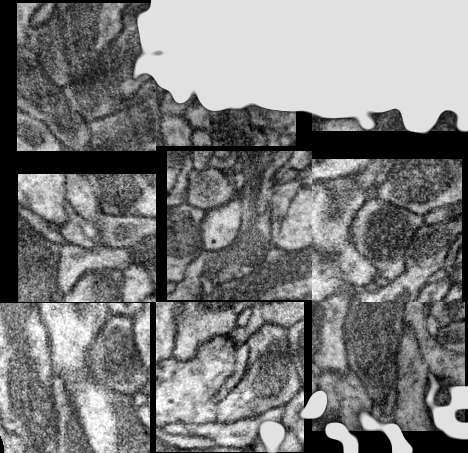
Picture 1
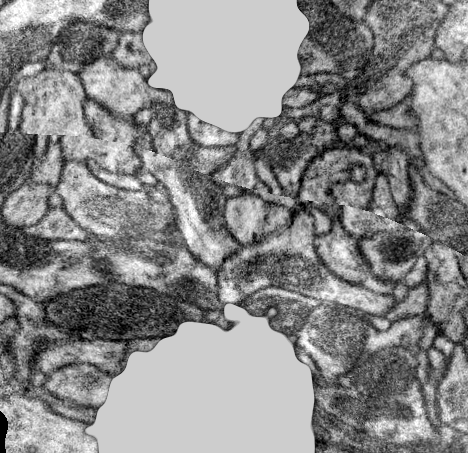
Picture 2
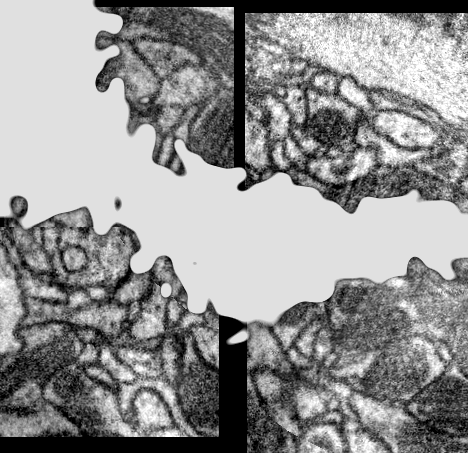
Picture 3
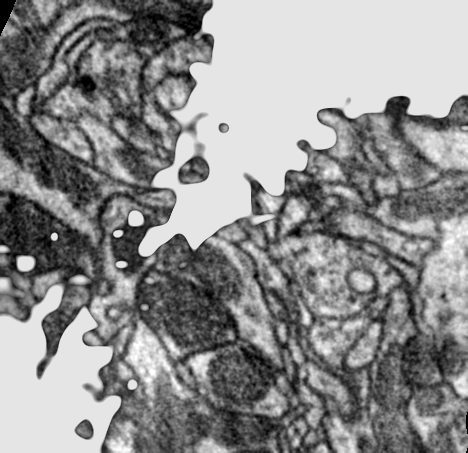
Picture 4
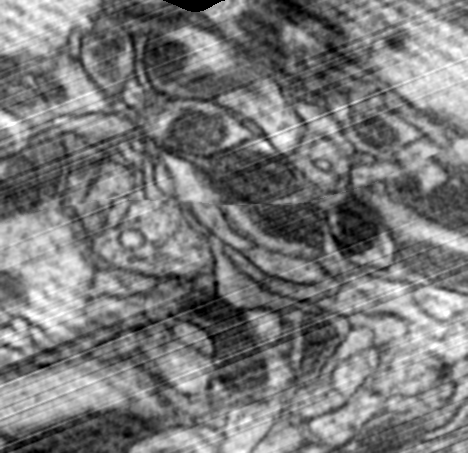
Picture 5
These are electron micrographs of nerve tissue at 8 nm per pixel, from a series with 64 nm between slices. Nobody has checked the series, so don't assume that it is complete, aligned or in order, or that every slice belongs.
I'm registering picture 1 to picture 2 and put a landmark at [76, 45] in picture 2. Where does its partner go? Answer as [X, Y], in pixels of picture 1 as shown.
[127, 366]

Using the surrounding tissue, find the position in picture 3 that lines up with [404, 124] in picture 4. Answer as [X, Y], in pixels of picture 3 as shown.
[85, 426]

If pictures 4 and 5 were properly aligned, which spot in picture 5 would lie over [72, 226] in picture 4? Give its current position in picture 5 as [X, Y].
[424, 227]

